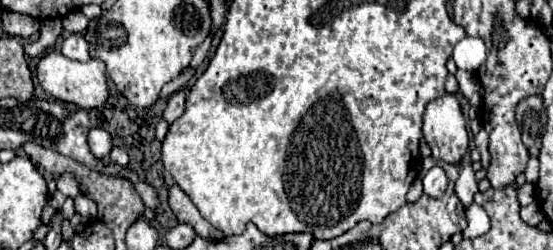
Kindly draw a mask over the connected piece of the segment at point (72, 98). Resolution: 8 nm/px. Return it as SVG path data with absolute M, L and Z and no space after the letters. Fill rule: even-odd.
M49 51L41 57L37 65L37 77L45 93L53 95L59 101L73 103L79 109L97 109L103 107L109 99L109 87L107 87L107 77L105 77L105 63L101 59L91 59L87 63L67 59L59 51Z

